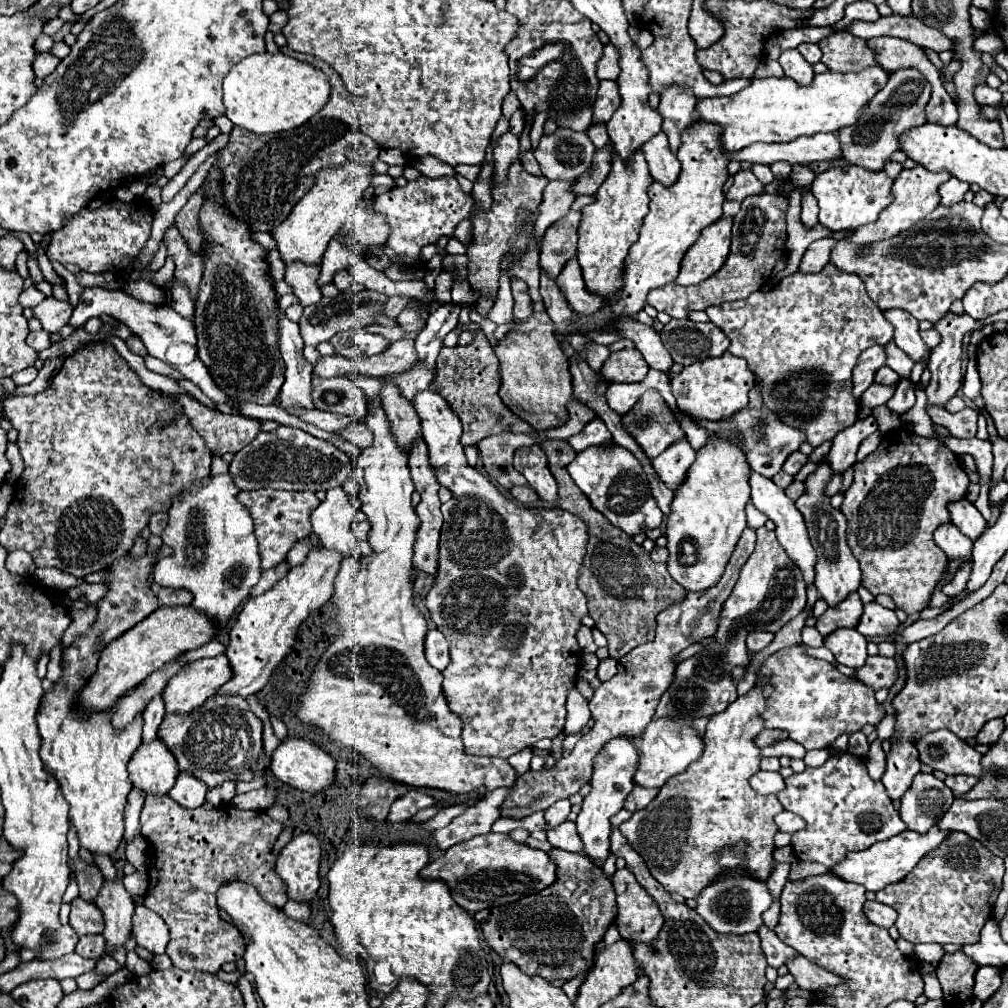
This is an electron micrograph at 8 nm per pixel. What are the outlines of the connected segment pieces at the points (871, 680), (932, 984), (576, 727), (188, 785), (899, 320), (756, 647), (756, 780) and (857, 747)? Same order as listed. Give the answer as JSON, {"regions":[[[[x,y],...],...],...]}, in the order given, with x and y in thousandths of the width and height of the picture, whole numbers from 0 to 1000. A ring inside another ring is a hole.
{"regions":[[[[862,651],[858,661],[850,665],[850,671],[866,685],[884,683],[890,675],[890,657],[878,651]]],[[[926,964],[916,970],[917,986],[922,991],[936,991],[936,985],[929,964]]],[[[572,681],[566,683],[563,690],[563,728],[572,728],[584,716],[584,696],[574,688]]],[[[178,766],[168,790],[184,802],[195,802],[203,798],[203,788],[205,788],[203,776],[197,776],[197,772],[193,772],[191,768]]],[[[880,308],[876,310],[878,315],[888,323],[888,335],[886,339],[898,349],[902,351],[902,355],[906,359],[920,359],[922,357],[922,351],[924,351],[924,345],[914,337],[912,333],[912,319],[900,312],[898,308]]],[[[749,625],[741,631],[741,643],[749,649],[753,647],[755,643],[759,643],[763,637],[767,635],[767,629],[765,627],[757,627],[757,625]]],[[[757,764],[751,766],[743,776],[753,788],[771,788],[779,780],[779,774],[773,766],[757,766]]],[[[850,726],[850,728],[844,728],[842,730],[842,746],[856,752],[862,744],[862,738],[860,738],[860,732],[856,726]]]]}

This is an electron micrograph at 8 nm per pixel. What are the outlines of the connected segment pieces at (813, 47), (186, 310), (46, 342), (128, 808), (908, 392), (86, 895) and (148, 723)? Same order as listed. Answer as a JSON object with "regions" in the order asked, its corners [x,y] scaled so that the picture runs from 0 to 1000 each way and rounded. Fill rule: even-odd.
{"regions":[[[[795,44],[791,50],[797,54],[797,58],[799,58],[803,63],[811,63],[811,62],[814,60],[814,50],[813,50],[811,44]]],[[[172,280],[172,288],[168,288],[170,292],[170,304],[184,315],[191,313],[191,296],[189,292],[186,292],[186,284],[182,284],[182,280]]],[[[47,327],[31,329],[31,331],[27,333],[27,341],[29,341],[33,347],[41,349],[41,347],[45,347],[45,345],[49,345],[49,343],[51,343],[51,331],[49,331]]],[[[132,782],[124,798],[124,833],[130,833],[138,827],[138,806],[142,802],[142,794],[142,788]]],[[[898,375],[898,377],[894,377],[894,379],[890,381],[888,393],[880,399],[880,405],[882,405],[886,411],[894,413],[894,411],[898,411],[906,401],[908,401],[908,387],[906,387],[906,383],[902,381],[902,377]]],[[[80,851],[68,853],[68,861],[74,867],[76,879],[78,879],[78,889],[82,889],[82,893],[92,895],[96,885],[102,879],[102,867],[94,857],[86,857]]],[[[156,688],[154,692],[150,692],[150,696],[146,698],[144,706],[142,706],[142,736],[150,736],[156,730],[158,718],[162,716],[164,710],[164,700],[162,700],[162,690]]]]}

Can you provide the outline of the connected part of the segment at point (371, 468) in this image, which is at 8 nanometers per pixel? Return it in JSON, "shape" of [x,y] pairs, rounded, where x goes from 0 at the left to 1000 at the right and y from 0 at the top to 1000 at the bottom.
{"shape":[[[374,403],[374,407],[364,409],[360,419],[372,431],[372,438],[353,454],[350,470],[356,474],[356,494],[360,498],[360,508],[368,518],[366,540],[370,550],[360,554],[360,562],[350,575],[350,599],[340,607],[342,629],[334,631],[313,661],[305,687],[295,702],[295,710],[301,716],[313,718],[330,734],[360,748],[382,770],[404,780],[434,782],[447,788],[473,786],[477,790],[491,782],[507,782],[513,768],[501,752],[479,752],[461,746],[457,736],[459,716],[445,704],[438,681],[439,669],[422,655],[424,617],[410,593],[410,540],[416,526],[416,512],[408,500],[412,484],[406,472],[404,450],[394,444],[380,405]]]}

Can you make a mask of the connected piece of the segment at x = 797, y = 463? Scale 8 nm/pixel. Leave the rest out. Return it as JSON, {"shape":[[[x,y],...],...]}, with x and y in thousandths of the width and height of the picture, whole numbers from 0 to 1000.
{"shape":[[[789,448],[789,450],[785,450],[785,452],[781,454],[781,458],[777,460],[777,466],[779,466],[781,470],[789,472],[789,470],[795,466],[795,462],[797,462],[797,460],[801,460],[801,458],[803,458],[803,454],[801,454],[799,450]]]}

